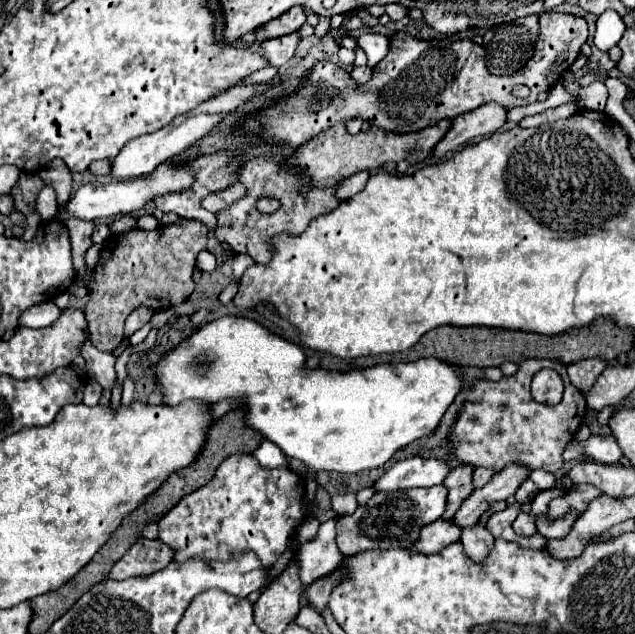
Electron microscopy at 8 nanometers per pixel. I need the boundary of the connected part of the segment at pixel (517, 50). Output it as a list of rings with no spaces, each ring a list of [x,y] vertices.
[[[524,17],[522,21],[504,23],[484,33],[486,67],[494,75],[512,75],[534,53],[534,41],[538,37],[538,17]]]

